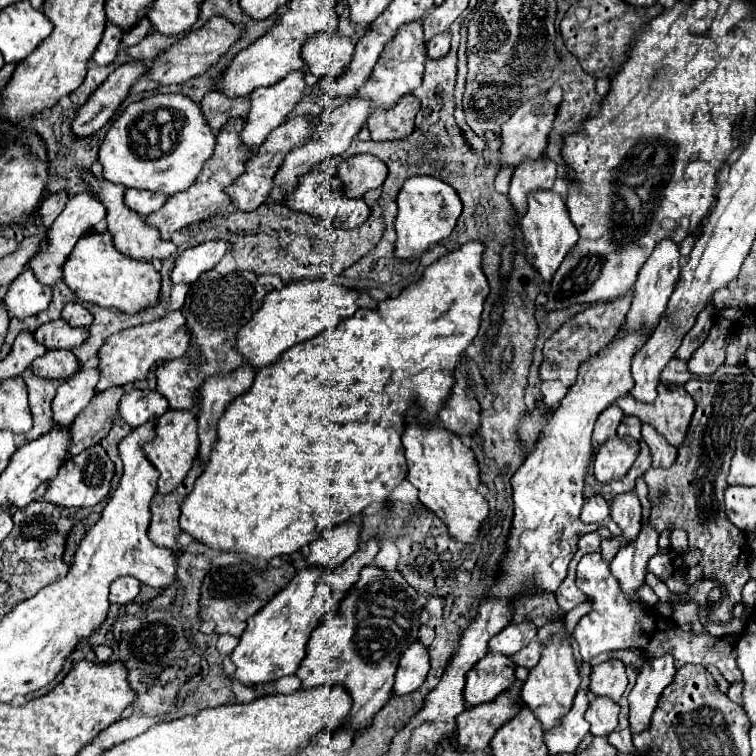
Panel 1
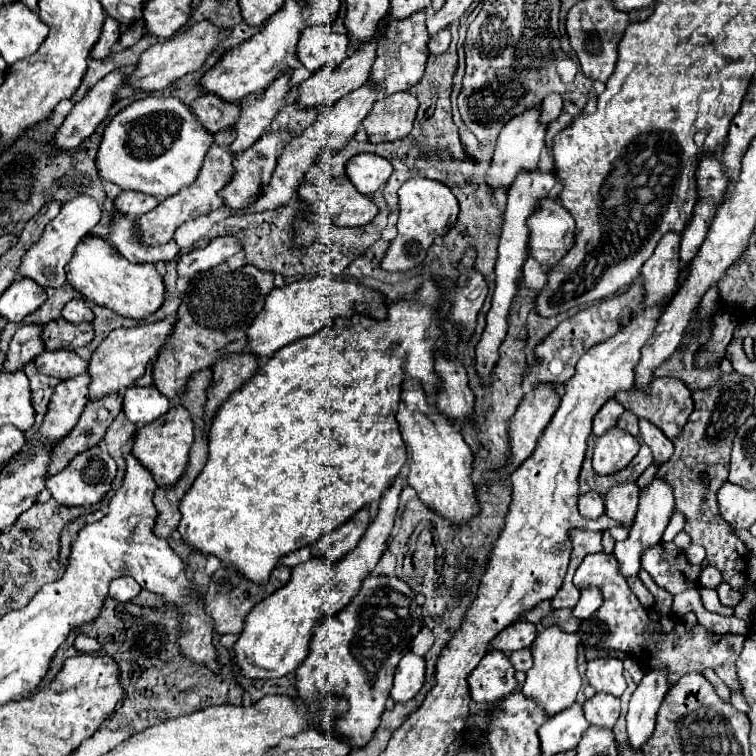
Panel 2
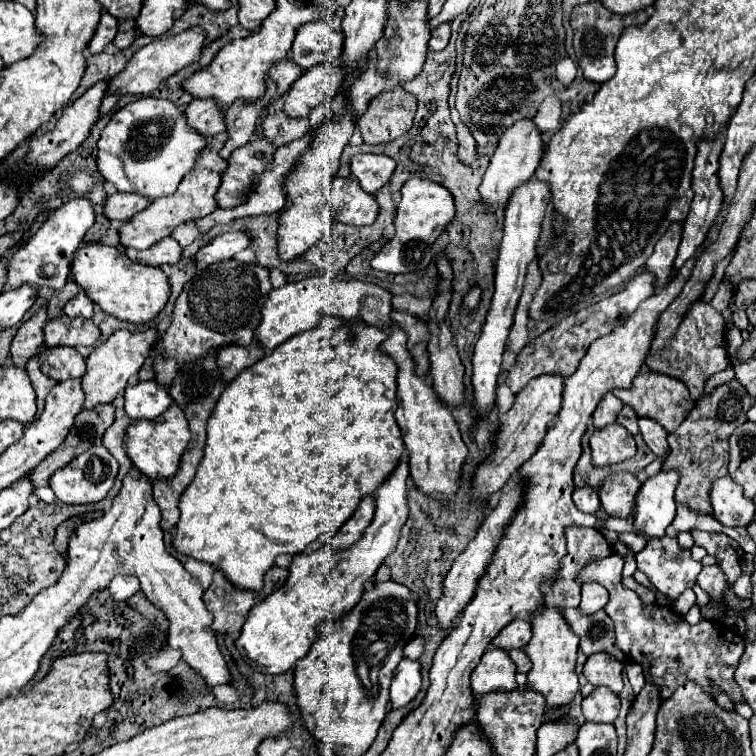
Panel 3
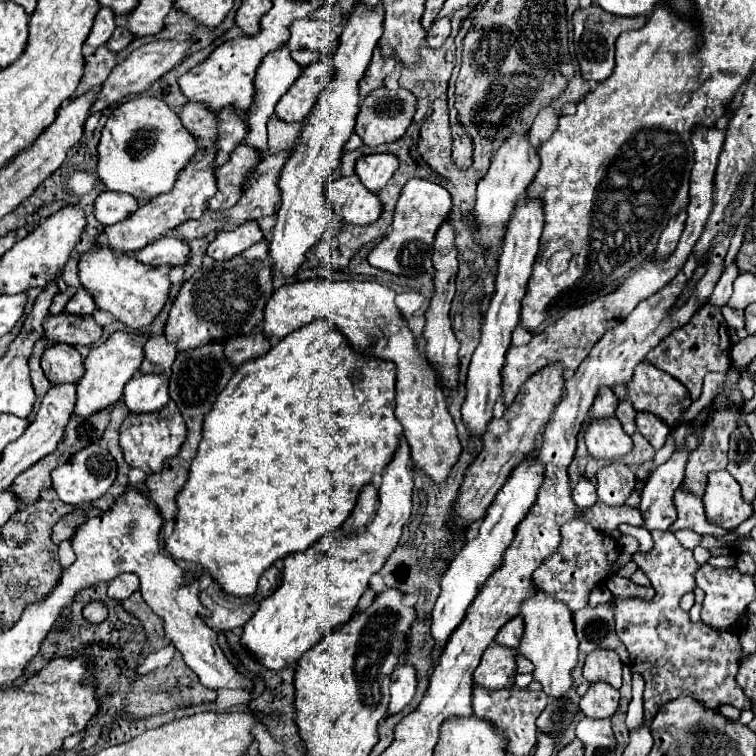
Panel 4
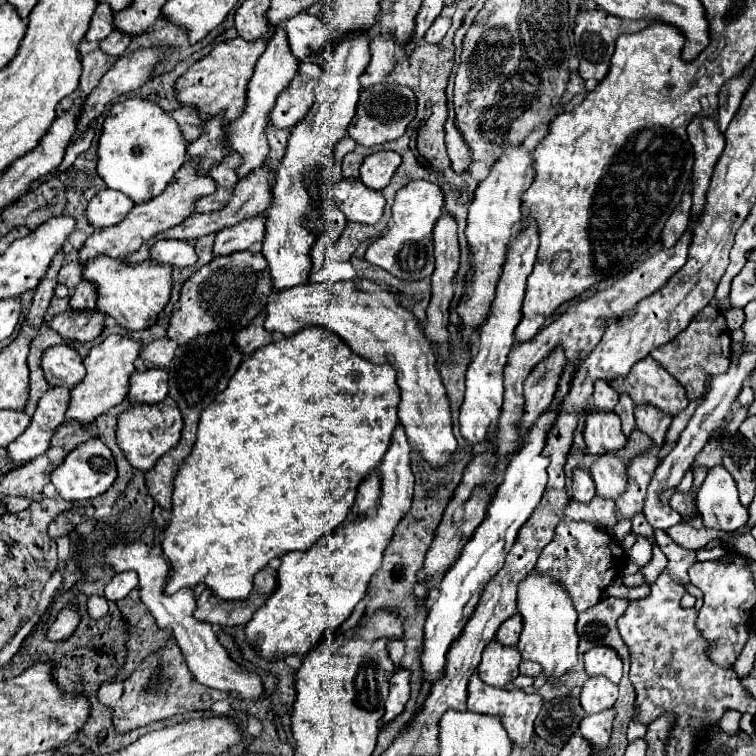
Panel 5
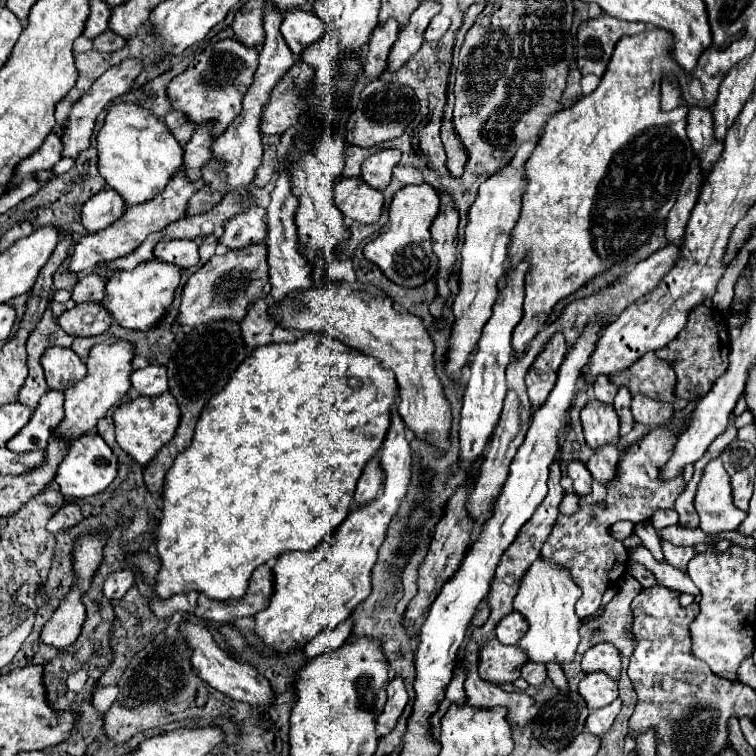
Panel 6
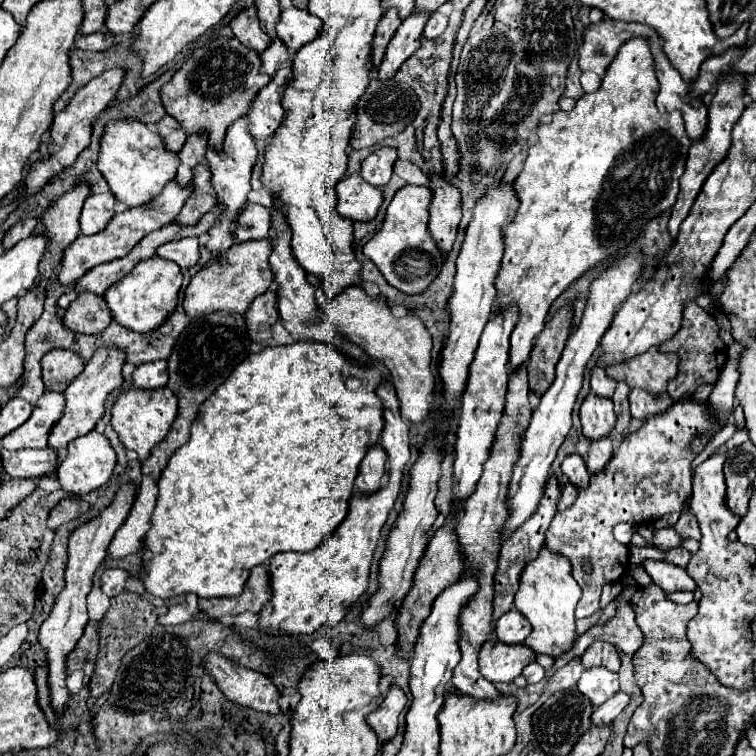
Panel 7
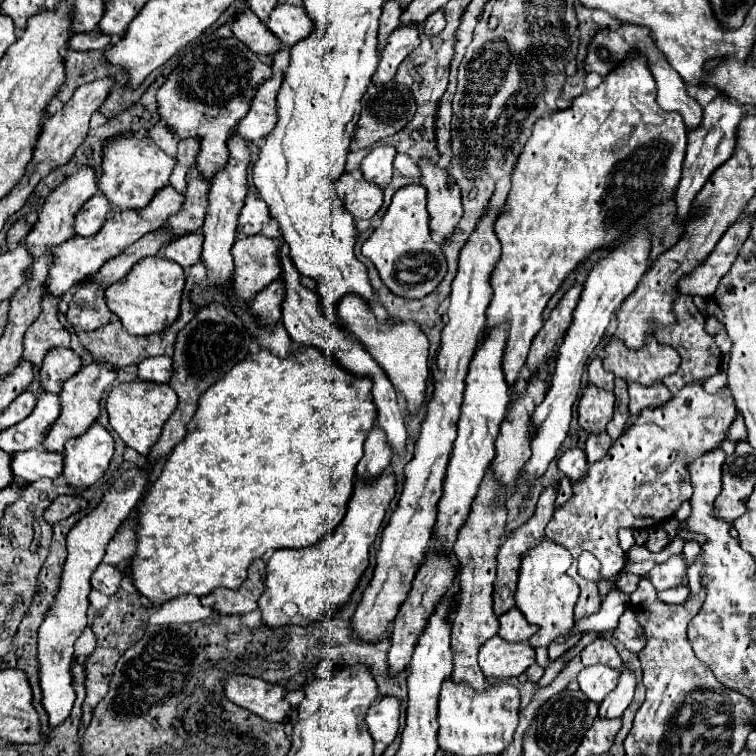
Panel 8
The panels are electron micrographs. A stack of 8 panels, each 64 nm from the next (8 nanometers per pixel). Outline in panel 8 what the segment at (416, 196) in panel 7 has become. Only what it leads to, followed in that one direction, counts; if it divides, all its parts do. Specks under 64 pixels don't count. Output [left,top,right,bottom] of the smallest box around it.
[362,184,448,300]

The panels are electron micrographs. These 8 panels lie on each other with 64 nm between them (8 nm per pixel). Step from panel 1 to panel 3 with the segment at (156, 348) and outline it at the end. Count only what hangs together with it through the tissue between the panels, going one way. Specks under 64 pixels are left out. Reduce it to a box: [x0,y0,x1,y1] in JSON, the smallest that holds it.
[82,328,158,410]

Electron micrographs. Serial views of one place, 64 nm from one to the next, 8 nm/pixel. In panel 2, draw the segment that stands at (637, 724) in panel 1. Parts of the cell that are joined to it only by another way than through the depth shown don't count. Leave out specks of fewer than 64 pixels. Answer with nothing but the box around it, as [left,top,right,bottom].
[626,670,668,750]

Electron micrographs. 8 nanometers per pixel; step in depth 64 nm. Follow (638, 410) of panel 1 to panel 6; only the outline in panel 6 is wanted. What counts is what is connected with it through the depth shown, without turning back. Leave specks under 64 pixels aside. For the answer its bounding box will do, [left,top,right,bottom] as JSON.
[610,352,680,404]

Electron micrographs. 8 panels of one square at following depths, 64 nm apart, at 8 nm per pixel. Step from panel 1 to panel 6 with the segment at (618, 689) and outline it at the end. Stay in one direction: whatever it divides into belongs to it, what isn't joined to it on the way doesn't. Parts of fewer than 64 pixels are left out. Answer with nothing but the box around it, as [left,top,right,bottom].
[582,642,620,680]

